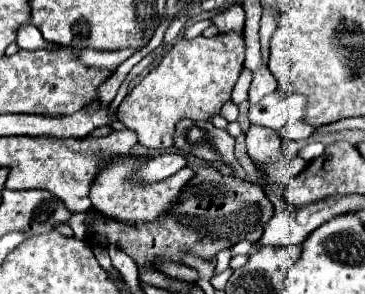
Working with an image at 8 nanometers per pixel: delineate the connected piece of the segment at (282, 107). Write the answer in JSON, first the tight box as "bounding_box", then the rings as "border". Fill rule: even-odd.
{"bounding_box":[249,90,306,130],"border":[[[280,90],[264,96],[258,104],[250,106],[249,120],[274,130],[282,130],[286,124],[302,120],[306,96],[302,94],[284,94]]]}

